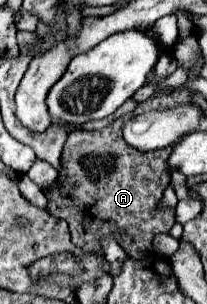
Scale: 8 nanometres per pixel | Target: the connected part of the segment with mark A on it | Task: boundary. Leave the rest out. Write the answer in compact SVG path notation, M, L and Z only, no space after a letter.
M179 88L173 92L147 98L135 108L133 114L119 118L101 130L69 132L61 156L61 164L67 172L67 178L63 182L57 180L57 190L53 190L53 194L47 194L49 198L47 210L51 216L59 216L67 220L69 232L77 246L93 252L101 252L99 238L103 234L113 236L119 230L125 236L119 236L117 240L127 250L128 257L141 258L153 250L151 240L155 234L169 232L173 228L175 210L163 210L163 212L157 210L163 190L171 180L165 166L171 148L155 150L149 154L133 150L131 146L125 146L125 140L121 138L121 126L125 120L141 112L155 110L155 108L173 108L189 100L191 94L185 88Z

